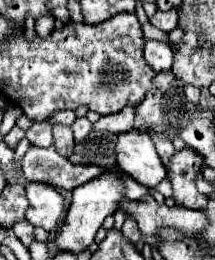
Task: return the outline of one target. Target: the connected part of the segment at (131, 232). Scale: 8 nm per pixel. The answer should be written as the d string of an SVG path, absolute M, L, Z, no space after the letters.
M126 219L124 225L122 225L122 235L130 241L130 243L136 243L140 239L140 231L136 229L136 221L132 219Z

